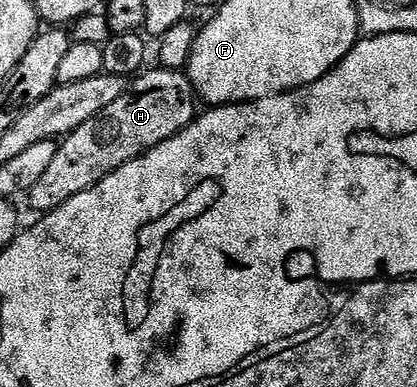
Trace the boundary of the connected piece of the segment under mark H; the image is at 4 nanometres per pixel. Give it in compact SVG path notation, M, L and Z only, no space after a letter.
M153 67L141 72L129 84L120 99L110 103L106 111L94 115L90 123L82 123L78 131L63 138L57 154L41 179L26 194L26 200L43 215L62 207L66 199L74 199L82 191L94 187L106 175L118 171L126 163L138 159L148 150L178 135L198 116L198 98L188 81L188 74L175 69Z

